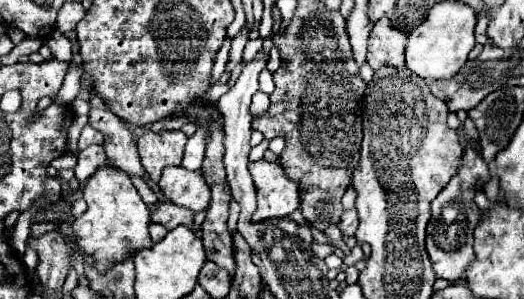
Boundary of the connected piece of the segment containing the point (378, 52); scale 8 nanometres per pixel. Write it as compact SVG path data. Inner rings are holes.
M386 17L382 21L374 23L374 29L368 37L368 65L372 69L378 69L382 65L402 67L404 65L404 45L406 45L406 33L400 29L394 29Z

